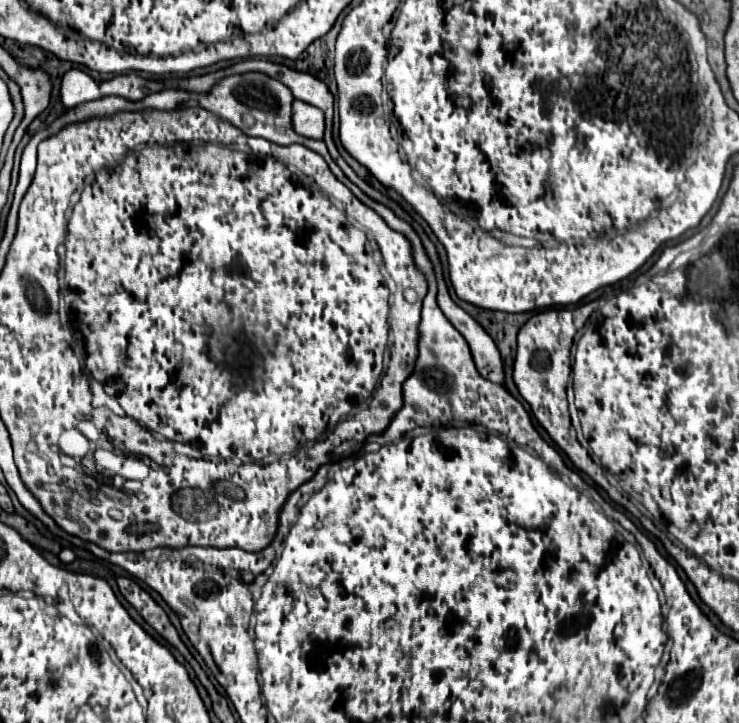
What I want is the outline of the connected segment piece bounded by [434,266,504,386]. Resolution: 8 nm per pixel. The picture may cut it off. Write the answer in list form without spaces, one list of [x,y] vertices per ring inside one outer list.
[[[434,266],[434,270],[436,270],[436,280],[438,280],[438,306],[440,306],[440,310],[452,322],[452,326],[466,338],[478,372],[484,378],[488,378],[490,382],[504,386],[502,358],[500,358],[500,352],[498,352],[494,340],[486,334],[486,330],[470,314],[466,314],[462,308],[458,308],[452,302],[448,288],[446,288],[446,282],[444,282],[444,276],[442,276],[442,270],[438,270],[436,266]]]

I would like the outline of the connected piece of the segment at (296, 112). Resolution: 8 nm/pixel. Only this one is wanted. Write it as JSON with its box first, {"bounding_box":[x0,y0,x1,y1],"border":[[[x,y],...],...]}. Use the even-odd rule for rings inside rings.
{"bounding_box":[292,100,324,140],"border":[[[294,100],[292,124],[294,124],[294,130],[306,138],[322,140],[324,136],[324,112],[320,112],[316,106],[308,102]]]}

